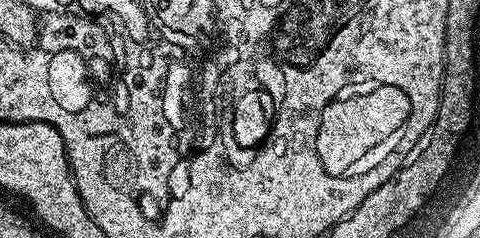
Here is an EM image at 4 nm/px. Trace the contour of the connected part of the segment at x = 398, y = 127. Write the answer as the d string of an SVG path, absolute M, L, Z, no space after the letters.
M378 83L370 88L362 95L346 94L335 98L323 109L317 130L317 152L327 173L368 175L370 164L365 163L365 159L372 160L380 156L393 141L389 139L395 138L401 130L406 130L409 117L413 114L407 93L386 83Z

